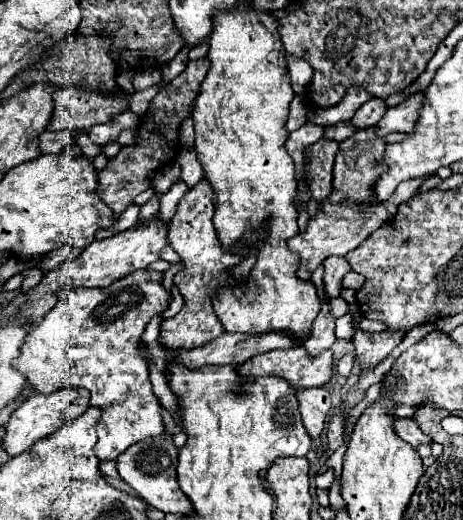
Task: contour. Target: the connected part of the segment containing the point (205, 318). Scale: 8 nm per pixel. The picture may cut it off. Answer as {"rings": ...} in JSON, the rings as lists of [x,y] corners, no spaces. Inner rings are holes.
{"rings":[[[202,178],[180,202],[178,202],[178,210],[170,222],[170,230],[168,230],[168,240],[170,246],[180,254],[182,262],[184,262],[184,272],[180,278],[174,278],[174,284],[178,286],[180,294],[184,296],[186,304],[182,308],[182,312],[178,312],[174,318],[168,318],[160,324],[160,342],[166,348],[180,348],[182,352],[192,350],[200,344],[206,344],[214,338],[218,338],[224,328],[218,322],[214,310],[212,310],[212,296],[220,290],[220,288],[232,288],[228,284],[228,270],[238,266],[244,254],[244,242],[236,242],[232,246],[232,250],[224,250],[220,248],[220,240],[216,236],[216,228],[212,224],[212,216],[214,216],[214,188],[212,184]]]}

